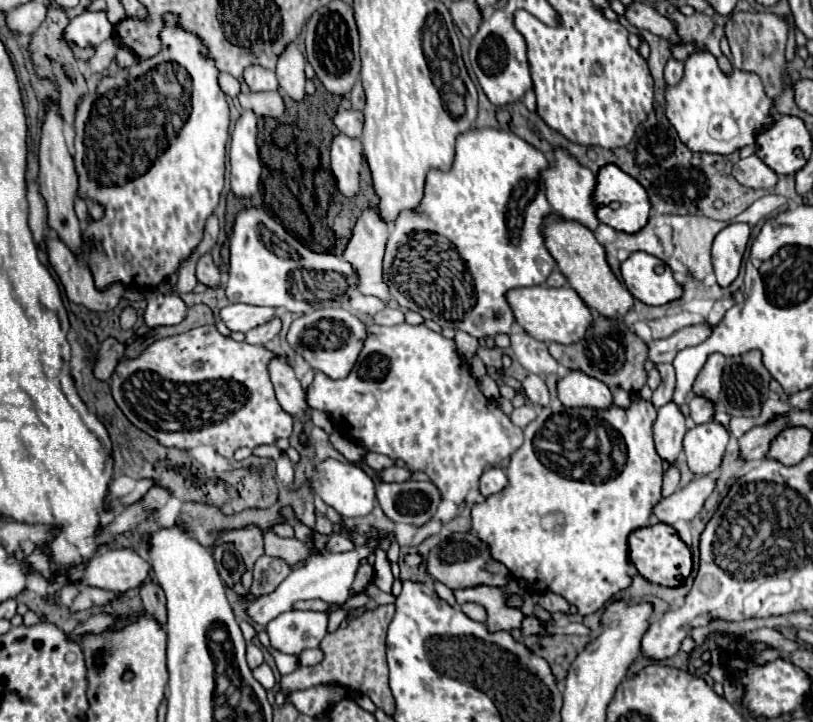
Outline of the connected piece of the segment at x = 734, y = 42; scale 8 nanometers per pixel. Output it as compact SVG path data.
M741 11L741 13L731 13L727 23L725 23L725 37L731 47L731 57L733 57L733 67L739 71L751 71L761 77L761 83L765 87L765 93L769 97L775 97L783 91L783 87L791 87L791 79L783 79L783 67L785 67L785 43L787 43L787 23L775 15L775 13L757 13L757 11Z

